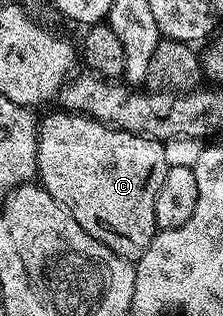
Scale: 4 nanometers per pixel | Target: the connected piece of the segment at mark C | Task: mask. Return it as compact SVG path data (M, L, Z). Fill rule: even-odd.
M53 109L38 123L38 157L36 173L39 186L54 197L65 209L102 245L106 245L123 259L135 261L150 245L158 230L154 221L154 201L158 198L158 189L166 181L169 167L166 165L166 149L159 139L145 135L135 135L129 131L118 131L104 123L74 111Z

